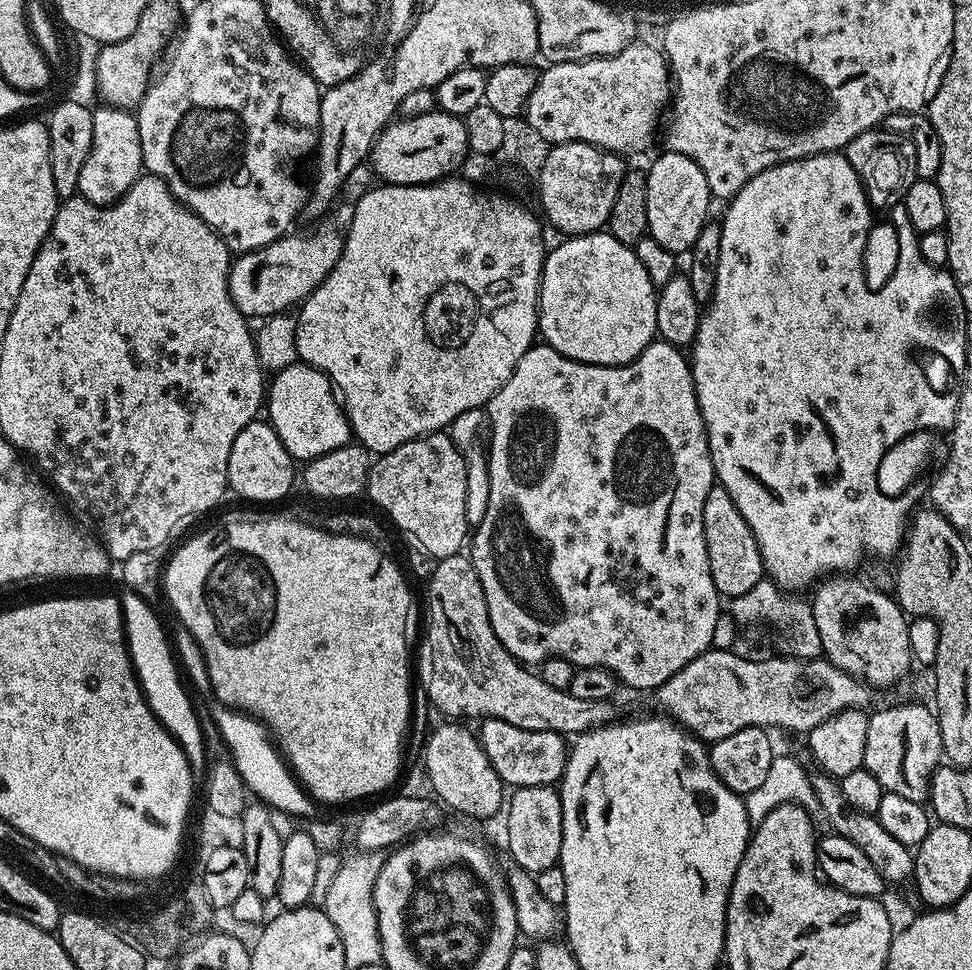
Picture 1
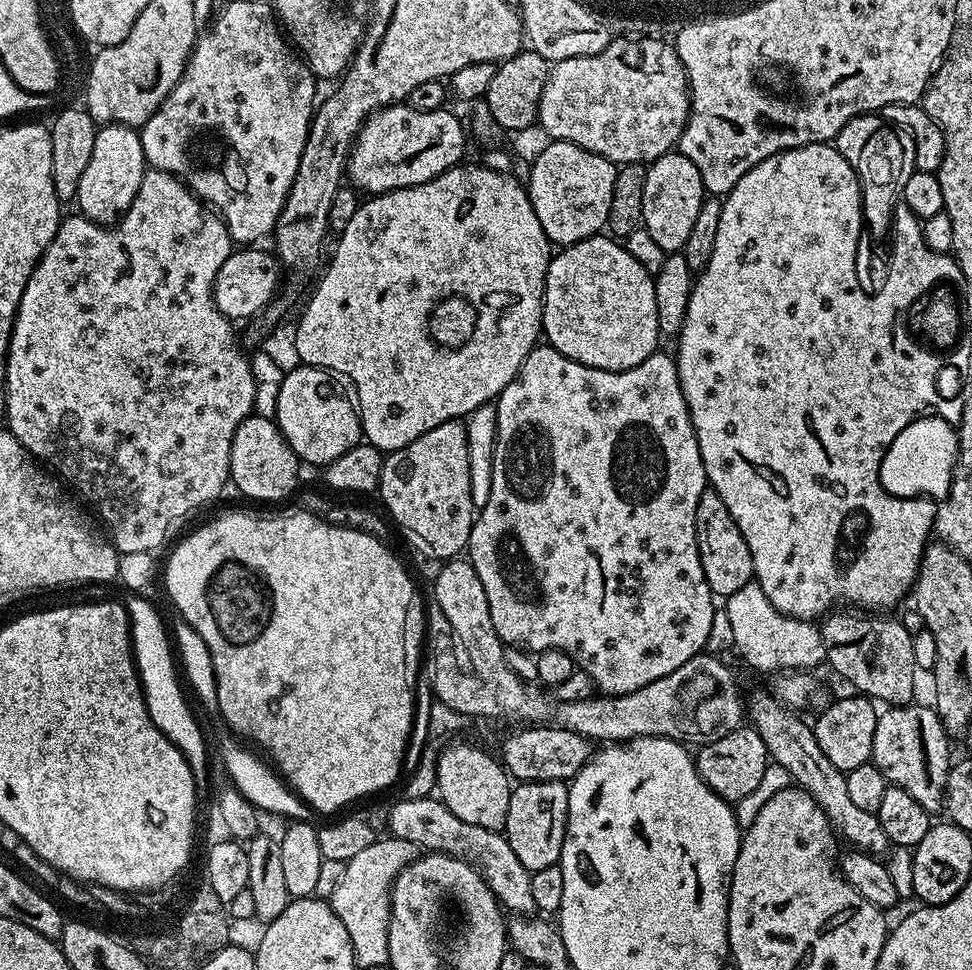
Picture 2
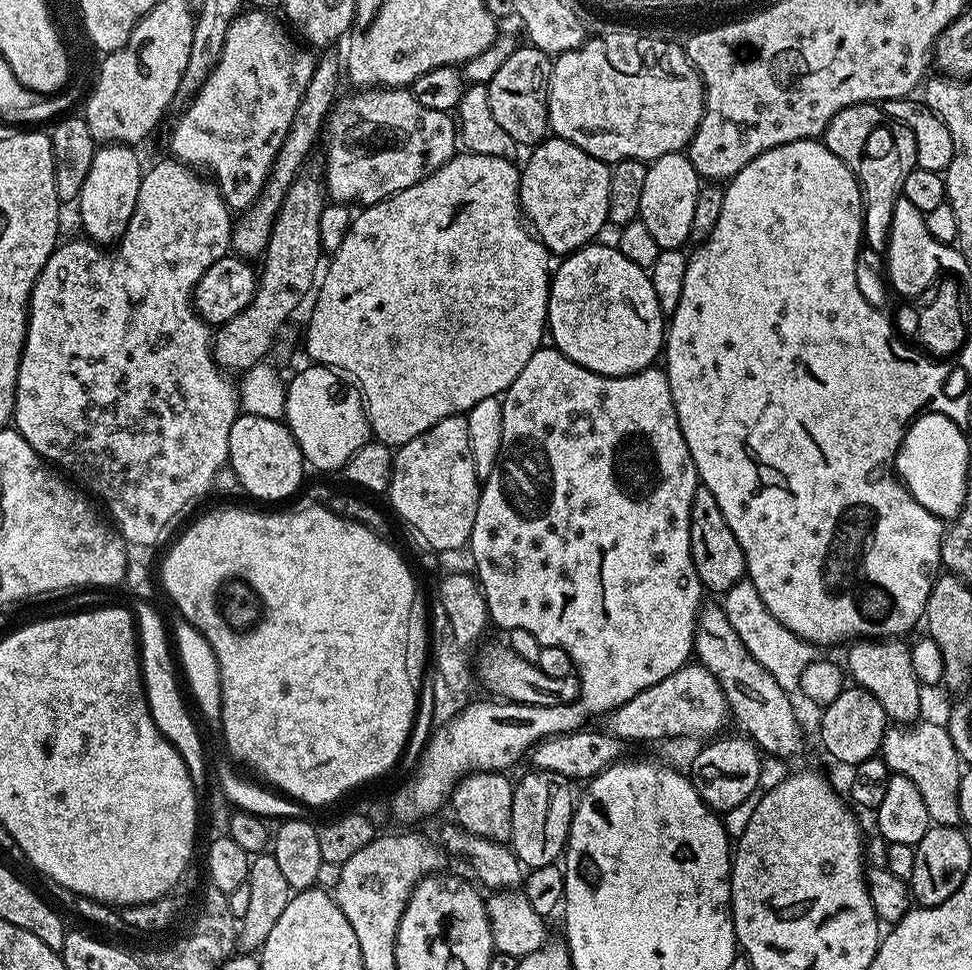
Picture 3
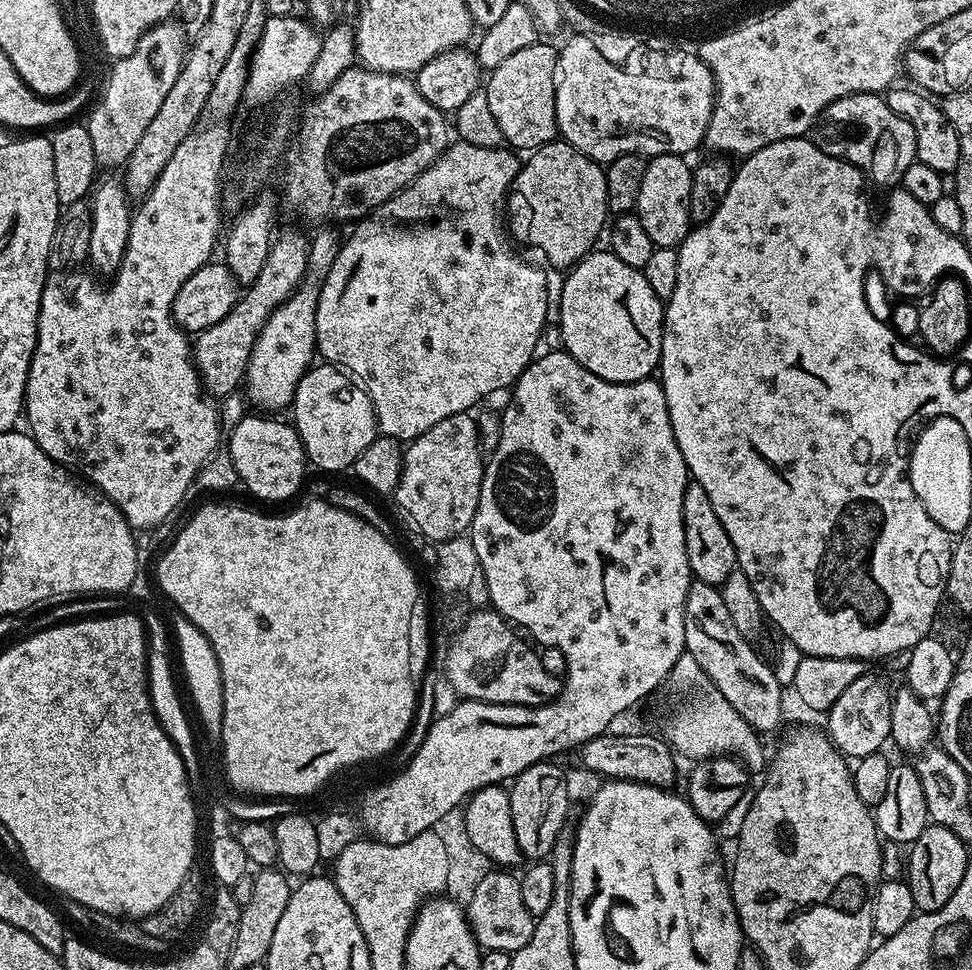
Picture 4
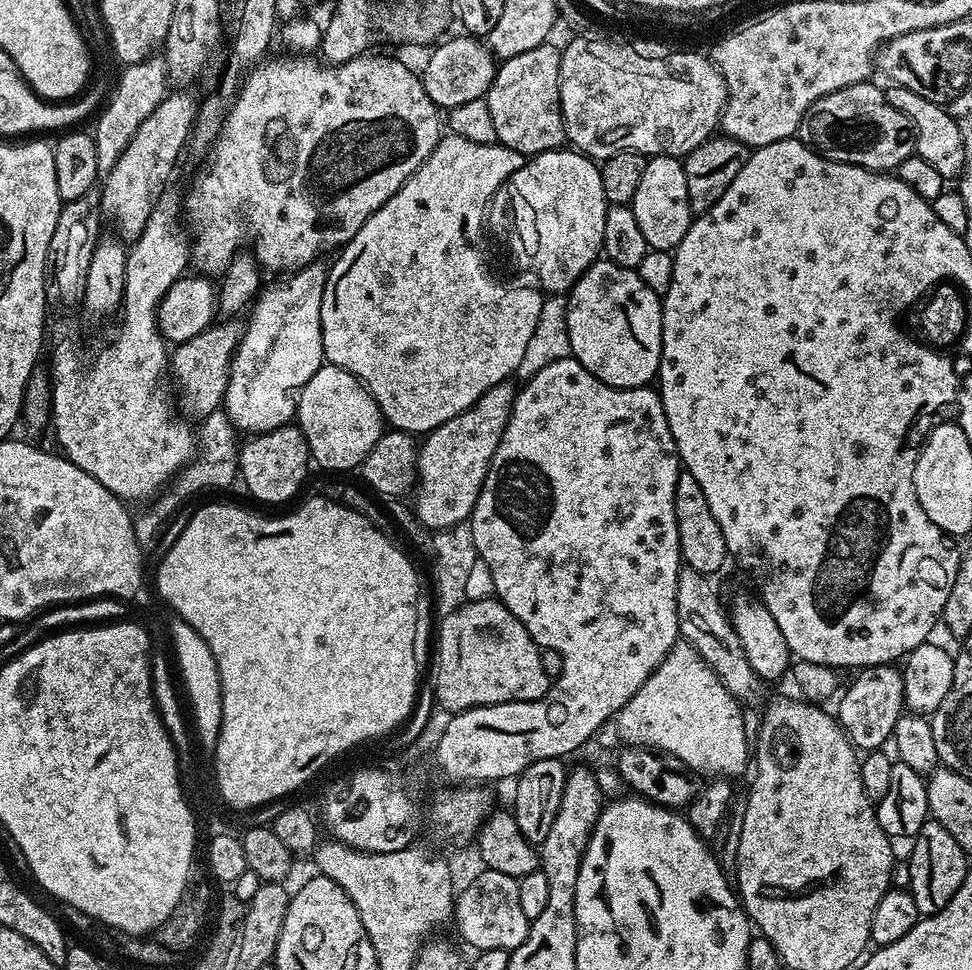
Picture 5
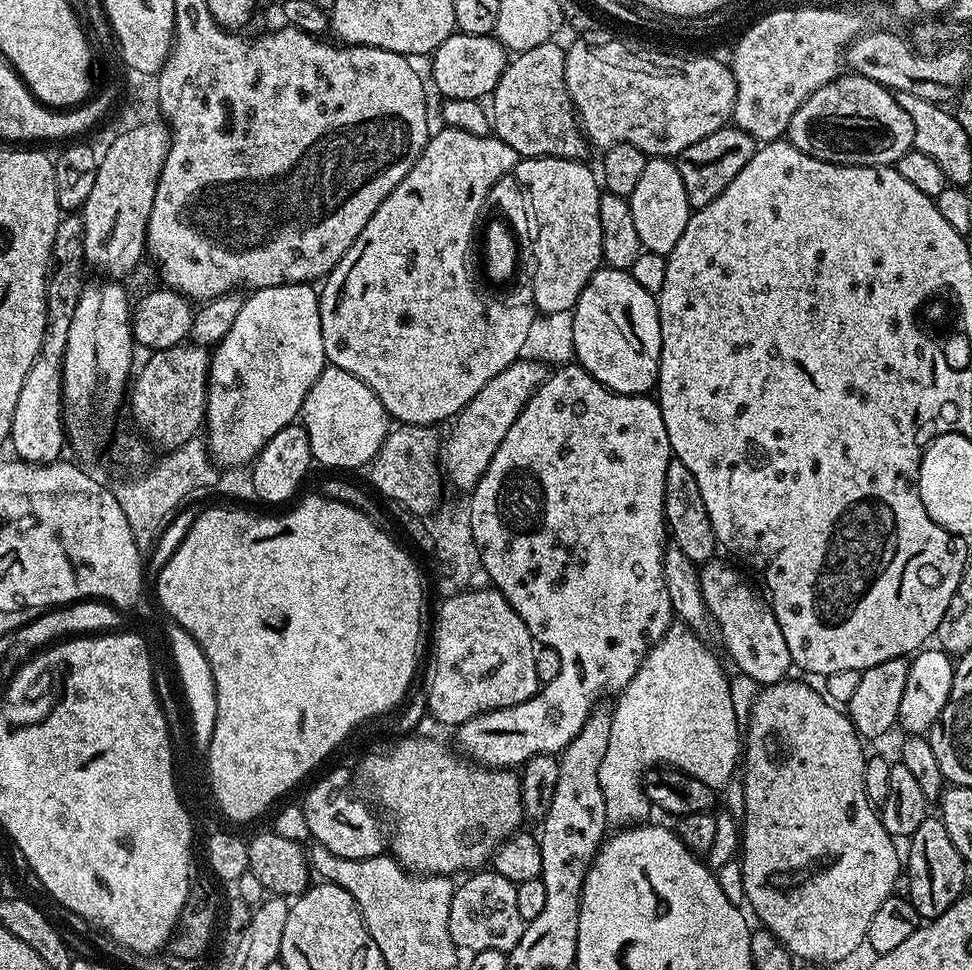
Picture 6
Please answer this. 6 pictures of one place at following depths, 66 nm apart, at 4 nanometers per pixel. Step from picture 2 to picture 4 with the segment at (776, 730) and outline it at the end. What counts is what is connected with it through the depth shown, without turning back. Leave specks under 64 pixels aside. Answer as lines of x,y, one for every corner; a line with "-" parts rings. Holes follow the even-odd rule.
693,579
688,591
688,609
686,610
686,638
684,650
687,655
702,666
710,682
746,718
751,728
761,734
772,732
780,724
780,715
784,712
784,700
780,697
782,687
775,677
775,670
752,649
751,639
744,635
726,610
719,587

